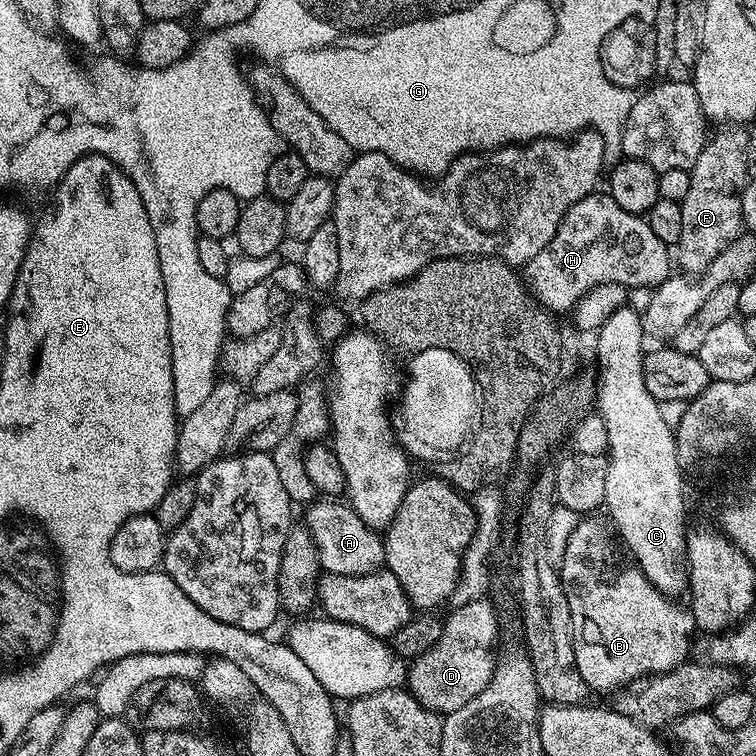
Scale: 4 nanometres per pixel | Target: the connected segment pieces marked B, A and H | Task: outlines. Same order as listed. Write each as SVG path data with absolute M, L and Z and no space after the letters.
M588 514L577 519L574 534L570 534L566 550L559 557L558 571L560 585L566 594L566 606L570 610L574 662L578 662L578 674L582 674L593 693L612 694L644 676L659 676L661 672L669 672L685 663L689 657L688 639L694 633L694 621L685 605L683 608L680 602L664 596L648 581L646 574L642 574L639 566L626 555L609 521L598 517Z
M320 498L307 505L303 523L314 538L321 569L343 576L365 576L385 567L384 542L381 535L358 518L347 503L332 498Z
M593 194L570 206L570 210L562 218L550 242L546 242L546 246L542 246L542 250L538 250L538 254L534 254L534 258L530 258L530 262L523 265L522 279L536 303L553 314L559 312L568 314L573 311L577 302L599 283L622 284L632 290L633 288L645 288L645 290L655 288L670 275L668 256L670 260L669 245L654 236L654 231L651 230L644 216L635 216L622 210L622 206L618 206L618 202L614 202L614 198L610 195Z

